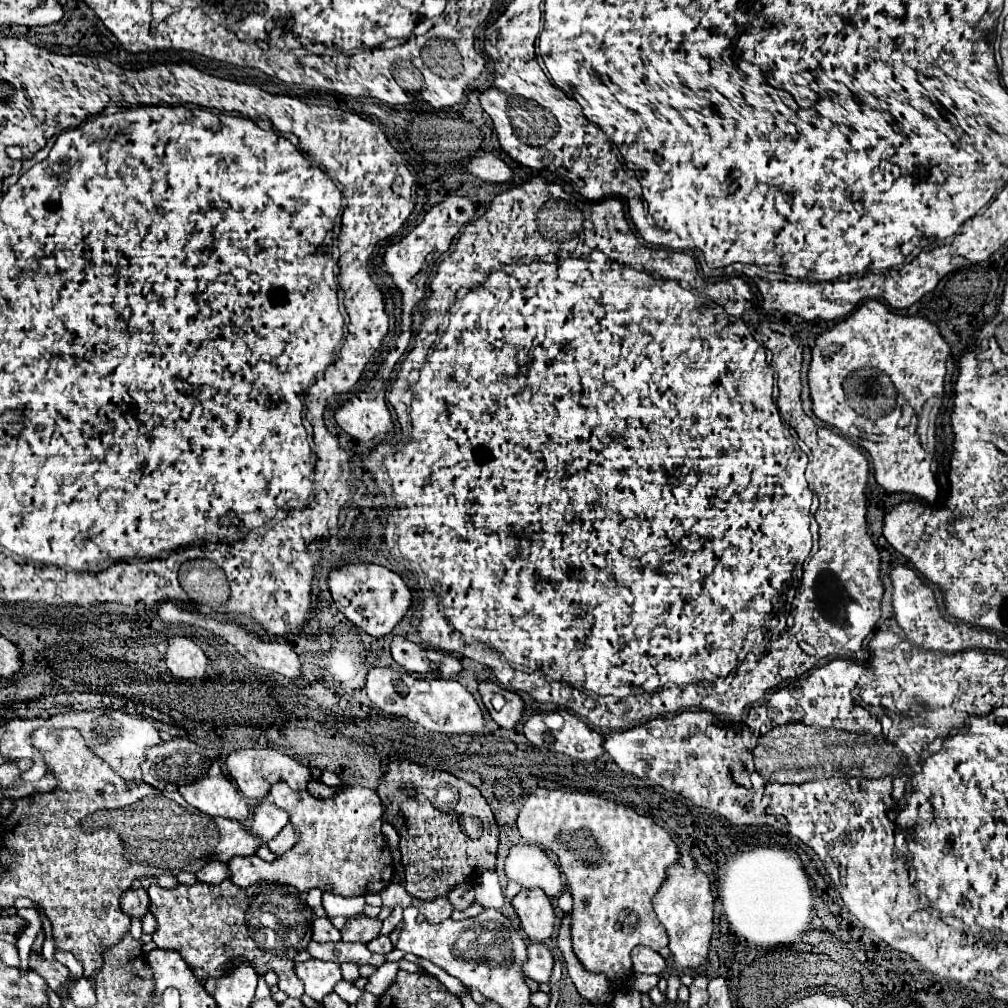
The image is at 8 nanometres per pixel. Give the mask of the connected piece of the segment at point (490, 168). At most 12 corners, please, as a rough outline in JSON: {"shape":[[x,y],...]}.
{"shape":[[495,154],[471,158],[467,170],[491,184],[505,184],[513,168]]}

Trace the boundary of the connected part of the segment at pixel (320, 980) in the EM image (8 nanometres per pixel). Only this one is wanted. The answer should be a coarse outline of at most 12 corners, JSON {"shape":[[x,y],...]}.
{"shape":[[317,958],[297,964],[305,994],[317,1002],[343,980],[339,964]]}

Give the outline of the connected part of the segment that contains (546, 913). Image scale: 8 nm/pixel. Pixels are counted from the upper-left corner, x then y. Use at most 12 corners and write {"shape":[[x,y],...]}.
{"shape":[[539,888],[511,904],[531,942],[553,936],[557,916]]}

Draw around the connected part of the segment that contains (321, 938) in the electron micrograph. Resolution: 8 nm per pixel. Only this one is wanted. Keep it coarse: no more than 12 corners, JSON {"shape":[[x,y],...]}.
{"shape":[[327,916],[315,918],[315,942],[339,942],[341,932]]}

